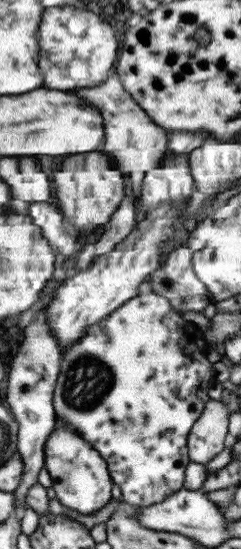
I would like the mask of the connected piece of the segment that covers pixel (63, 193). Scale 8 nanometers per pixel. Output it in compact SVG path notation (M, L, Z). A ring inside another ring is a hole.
M102 150L90 153L90 157L84 161L78 159L80 155L68 159L66 169L56 173L56 187L58 187L58 199L62 203L66 219L70 219L79 231L92 231L98 225L105 226L116 209L120 207L122 199L126 199L126 179L120 169L110 169L114 167L110 163L109 155Z

